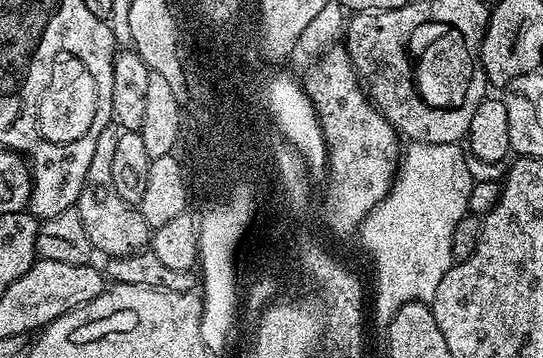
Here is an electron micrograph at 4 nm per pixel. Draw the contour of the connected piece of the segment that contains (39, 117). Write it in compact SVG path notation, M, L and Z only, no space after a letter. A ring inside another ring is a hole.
M61 54L52 66L52 77L42 94L40 103L35 105L34 120L40 135L50 142L65 144L74 142L90 130L94 114L98 110L98 86L94 74L75 54Z

